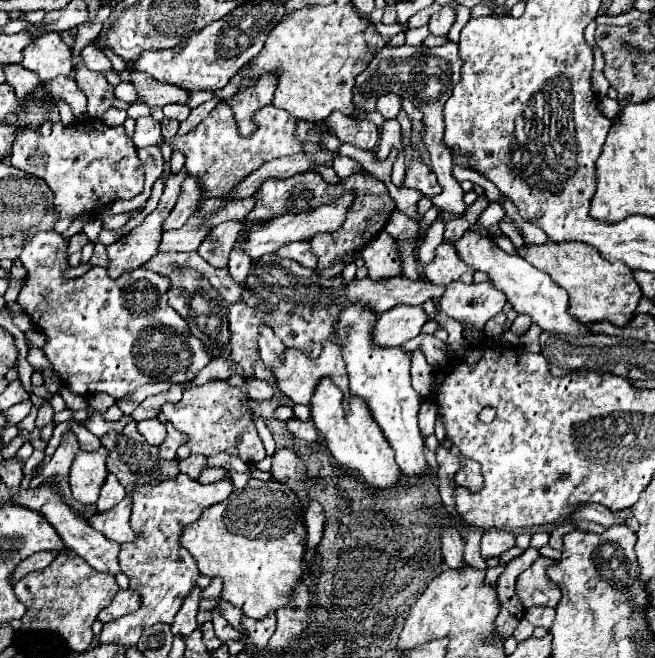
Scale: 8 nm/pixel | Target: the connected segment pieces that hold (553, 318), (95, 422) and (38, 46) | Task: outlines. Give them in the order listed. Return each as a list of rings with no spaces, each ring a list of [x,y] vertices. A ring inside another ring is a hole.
[[[468,230],[456,242],[456,250],[458,250],[460,258],[464,262],[468,262],[474,270],[482,270],[490,276],[490,282],[508,296],[508,302],[514,306],[514,310],[518,314],[532,316],[532,322],[536,322],[542,330],[552,332],[552,334],[564,334],[564,336],[596,334],[596,332],[588,330],[580,320],[572,318],[572,314],[568,314],[568,294],[564,292],[562,286],[556,286],[556,282],[552,282],[548,274],[534,268],[530,262],[526,262],[518,254],[510,256],[510,254],[502,252],[500,248],[494,248],[492,240],[486,234],[482,234],[478,230]]]
[[[92,416],[92,418],[88,418],[86,420],[86,428],[92,432],[92,434],[96,434],[96,436],[104,436],[104,434],[108,434],[108,432],[112,432],[112,430],[122,430],[122,426],[126,426],[128,422],[132,420],[132,416],[122,416],[118,422],[106,422],[102,416]]]
[[[48,32],[36,38],[32,46],[26,46],[20,64],[36,72],[42,82],[56,76],[72,76],[74,70],[70,62],[70,46],[60,38],[58,32]]]

